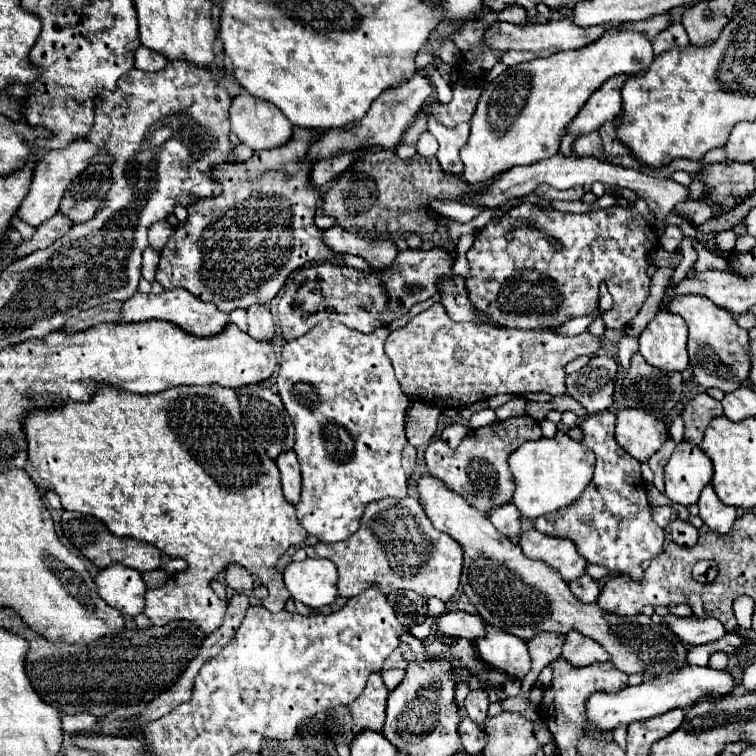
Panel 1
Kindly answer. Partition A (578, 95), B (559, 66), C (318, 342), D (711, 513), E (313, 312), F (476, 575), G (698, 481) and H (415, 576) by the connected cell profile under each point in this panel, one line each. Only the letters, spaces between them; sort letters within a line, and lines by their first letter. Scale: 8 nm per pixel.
A B
C
D
E
F
G
H

